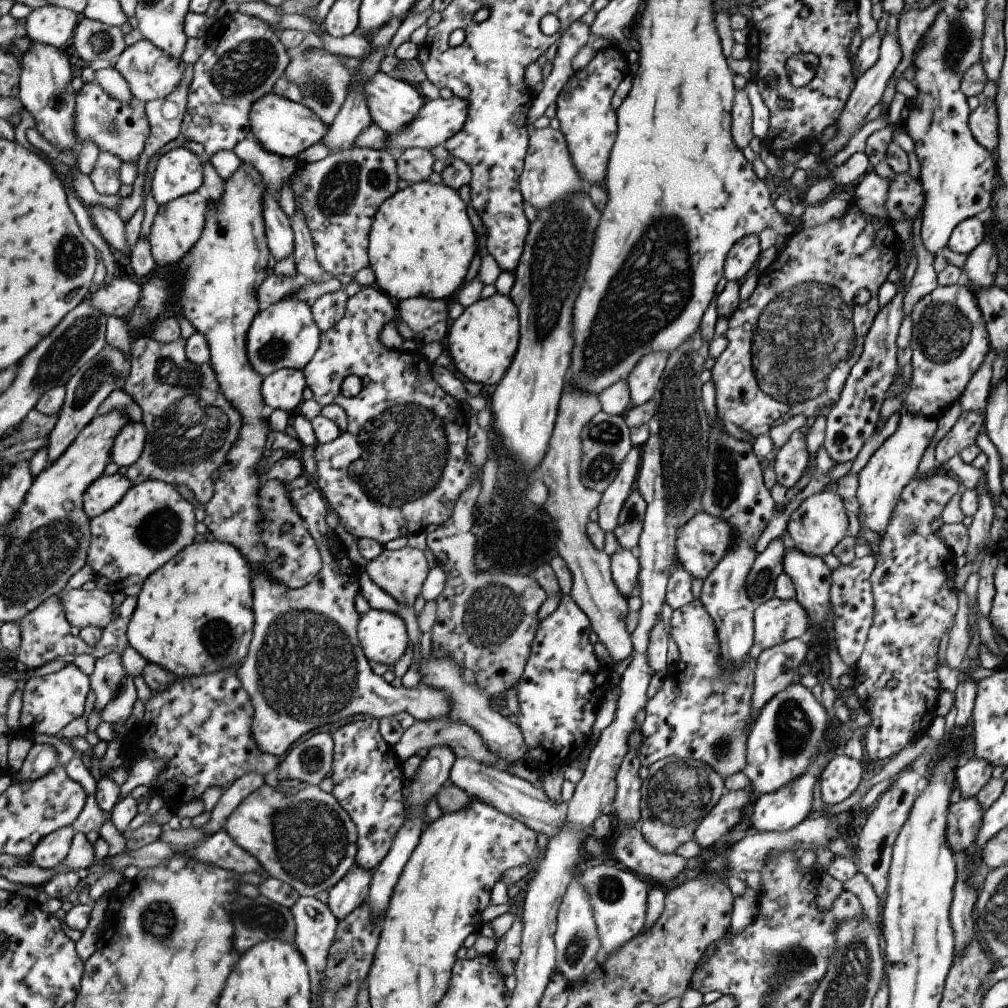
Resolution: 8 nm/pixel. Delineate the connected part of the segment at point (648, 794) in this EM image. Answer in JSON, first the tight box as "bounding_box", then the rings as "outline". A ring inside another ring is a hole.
{"bounding_box":[640,757,726,854],"outline":[[[667,757],[654,762],[649,767],[648,777],[641,782],[640,826],[642,836],[646,841],[663,854],[673,854],[678,846],[694,839],[694,830],[700,826],[702,820],[716,806],[720,798],[726,793],[724,779],[720,774],[699,761],[681,761],[675,757]]]}

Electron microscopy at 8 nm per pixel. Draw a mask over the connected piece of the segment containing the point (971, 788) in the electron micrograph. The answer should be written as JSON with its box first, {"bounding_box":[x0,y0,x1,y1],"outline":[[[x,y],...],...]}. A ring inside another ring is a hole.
{"bounding_box":[952,758,993,803],"outline":[[[972,758],[954,773],[952,803],[972,798],[991,780],[993,766],[980,758]]]}

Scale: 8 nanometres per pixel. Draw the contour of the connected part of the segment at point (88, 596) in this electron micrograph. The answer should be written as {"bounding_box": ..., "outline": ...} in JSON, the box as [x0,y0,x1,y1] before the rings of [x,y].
{"bounding_box":[56,587,118,629],"outline":[[[97,587],[89,592],[65,588],[56,594],[56,598],[62,604],[68,623],[78,629],[86,626],[104,629],[112,622],[114,614],[118,613],[114,609],[111,592]]]}

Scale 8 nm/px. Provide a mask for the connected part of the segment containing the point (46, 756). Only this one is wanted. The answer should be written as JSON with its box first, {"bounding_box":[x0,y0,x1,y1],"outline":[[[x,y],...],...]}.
{"bounding_box":[12,743,59,784],"outline":[[[34,743],[26,756],[20,771],[12,777],[12,784],[16,782],[36,782],[59,766],[58,752],[50,744]]]}

